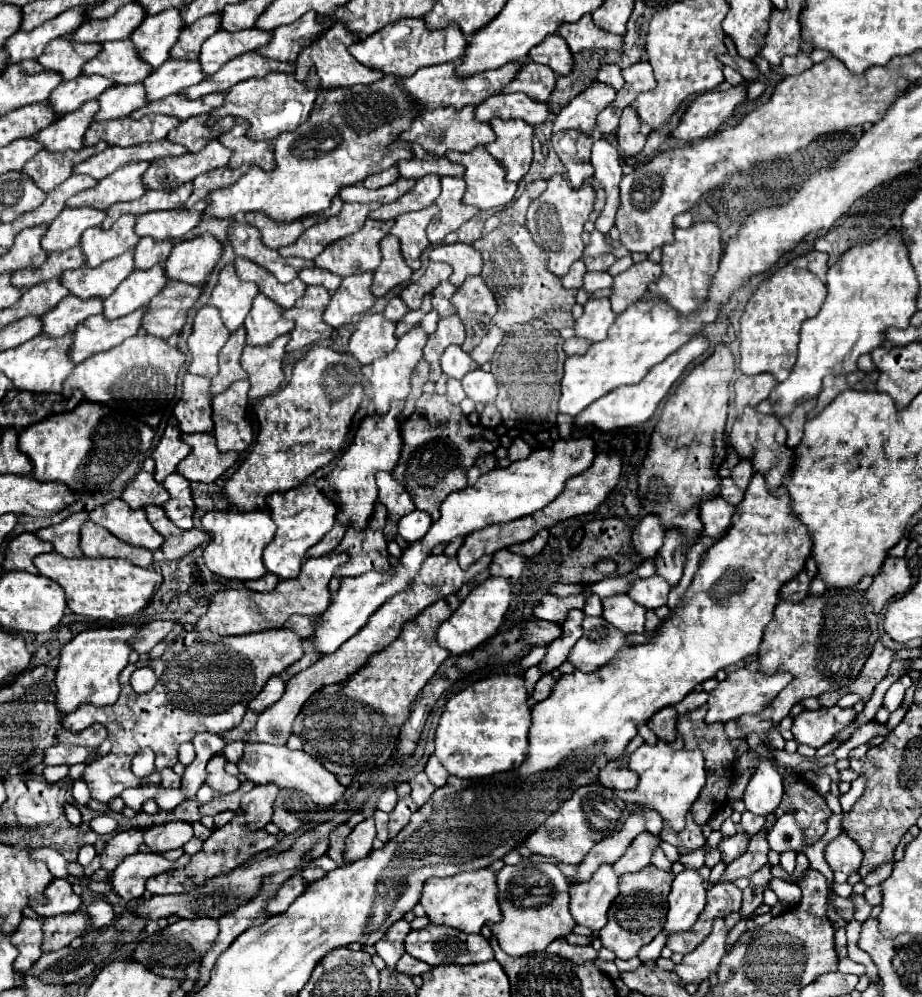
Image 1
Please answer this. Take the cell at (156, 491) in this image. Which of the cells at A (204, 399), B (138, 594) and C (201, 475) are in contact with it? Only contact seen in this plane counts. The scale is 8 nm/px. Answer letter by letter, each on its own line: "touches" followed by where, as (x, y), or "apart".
A: apart
B: apart
C: apart

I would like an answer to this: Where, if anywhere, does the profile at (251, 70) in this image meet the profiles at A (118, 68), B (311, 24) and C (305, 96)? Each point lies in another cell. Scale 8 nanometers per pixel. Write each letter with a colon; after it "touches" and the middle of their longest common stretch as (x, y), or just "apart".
A: apart
B: touches (274, 59)
C: touches (261, 76)

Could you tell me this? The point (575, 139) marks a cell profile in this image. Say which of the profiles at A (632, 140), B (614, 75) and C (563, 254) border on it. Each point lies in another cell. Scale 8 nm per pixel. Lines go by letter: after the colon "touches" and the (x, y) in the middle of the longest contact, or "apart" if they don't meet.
A: apart
B: apart
C: touches (574, 187)

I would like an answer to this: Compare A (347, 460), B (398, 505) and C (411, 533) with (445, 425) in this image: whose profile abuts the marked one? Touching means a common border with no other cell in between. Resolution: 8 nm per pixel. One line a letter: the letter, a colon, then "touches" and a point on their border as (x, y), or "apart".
A: touches (401, 447)
B: touches (405, 490)
C: touches (426, 512)

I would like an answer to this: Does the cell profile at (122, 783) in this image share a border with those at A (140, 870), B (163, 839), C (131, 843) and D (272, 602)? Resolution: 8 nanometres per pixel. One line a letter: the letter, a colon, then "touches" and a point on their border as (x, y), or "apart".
A: apart
B: apart
C: apart
D: touches (244, 633)

